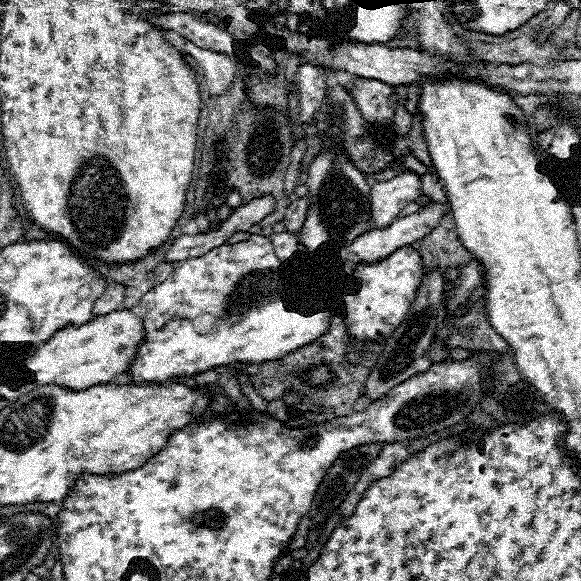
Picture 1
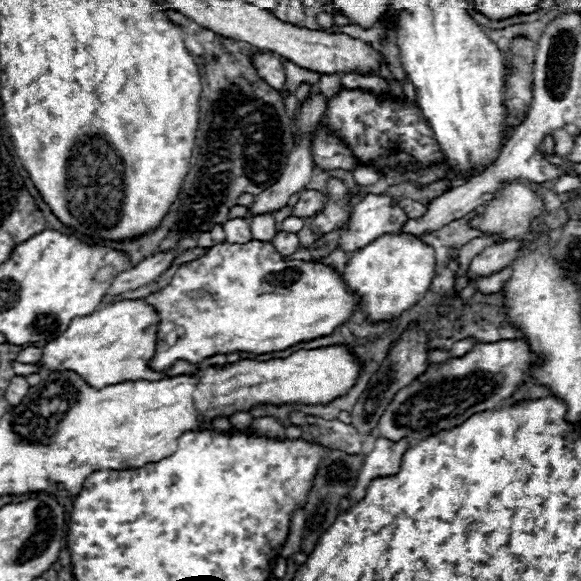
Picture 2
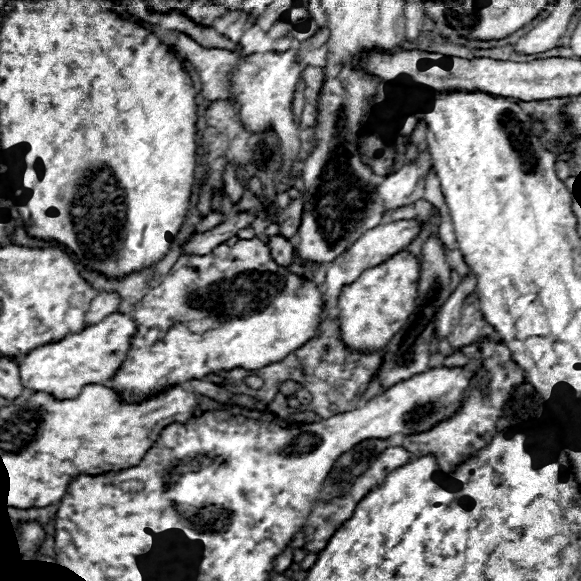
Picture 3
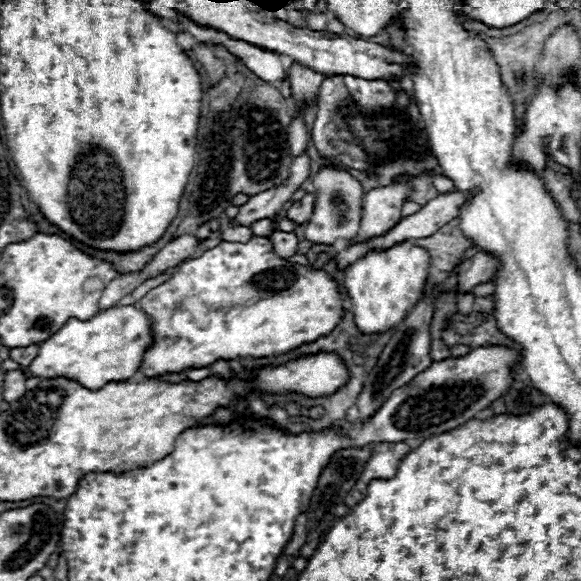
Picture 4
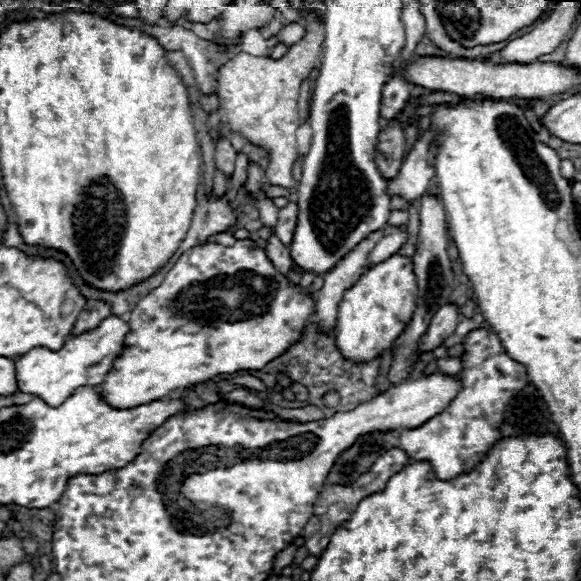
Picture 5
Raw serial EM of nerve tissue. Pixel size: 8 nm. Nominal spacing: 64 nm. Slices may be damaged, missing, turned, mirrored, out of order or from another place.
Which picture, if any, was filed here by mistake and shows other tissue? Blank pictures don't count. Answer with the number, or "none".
none

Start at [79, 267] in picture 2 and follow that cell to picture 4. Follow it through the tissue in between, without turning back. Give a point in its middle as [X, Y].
[36, 286]

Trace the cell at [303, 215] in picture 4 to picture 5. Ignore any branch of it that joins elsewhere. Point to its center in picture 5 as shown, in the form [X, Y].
[288, 216]

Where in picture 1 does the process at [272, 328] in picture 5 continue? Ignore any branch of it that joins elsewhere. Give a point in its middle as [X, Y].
[263, 309]

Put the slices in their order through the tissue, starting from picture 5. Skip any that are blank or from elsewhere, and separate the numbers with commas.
5, 3, 1, 4, 2

